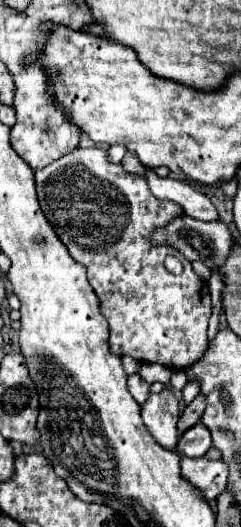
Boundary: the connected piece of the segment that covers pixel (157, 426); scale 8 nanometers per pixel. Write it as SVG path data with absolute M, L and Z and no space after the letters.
M162 390L158 394L150 394L148 400L142 404L142 420L150 434L166 448L176 448L178 442L178 422L180 410L178 400L170 390Z

